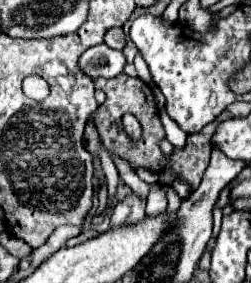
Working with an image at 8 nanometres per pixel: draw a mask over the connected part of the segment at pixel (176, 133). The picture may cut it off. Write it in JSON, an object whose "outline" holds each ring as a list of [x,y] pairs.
{"outline":[[[162,109],[160,115],[162,115],[162,125],[164,125],[164,129],[166,129],[166,139],[168,139],[172,145],[176,145],[176,147],[184,147],[184,143],[186,143],[186,133],[184,133],[184,131],[178,127],[178,123],[166,113],[166,109]]]}

